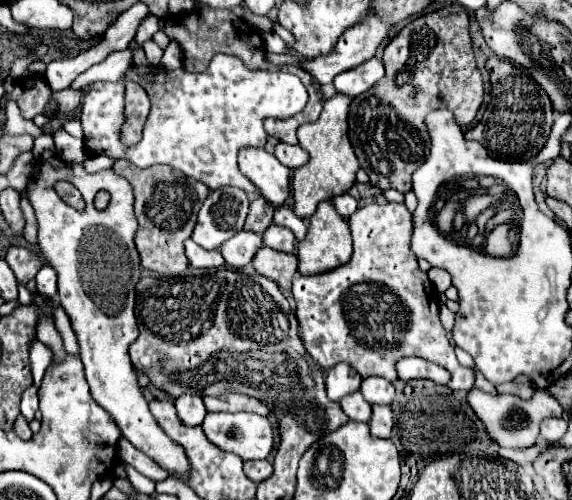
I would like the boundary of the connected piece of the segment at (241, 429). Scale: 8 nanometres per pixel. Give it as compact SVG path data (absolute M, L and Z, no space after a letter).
M224 411L208 413L202 423L202 429L204 429L204 435L208 437L208 441L212 441L222 451L238 455L242 461L266 459L266 455L270 453L270 449L274 445L270 421L266 417L260 417L254 413L224 413Z

